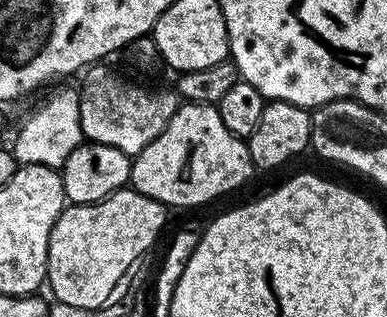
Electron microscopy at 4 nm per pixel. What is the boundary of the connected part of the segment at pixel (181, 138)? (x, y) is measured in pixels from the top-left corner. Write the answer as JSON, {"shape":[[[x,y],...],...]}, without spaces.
{"shape":[[[184,103],[175,111],[165,130],[132,159],[129,184],[158,204],[172,209],[195,208],[241,187],[251,172],[253,165],[246,143],[221,122],[218,107]]]}

